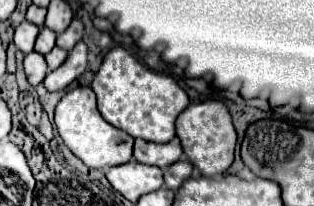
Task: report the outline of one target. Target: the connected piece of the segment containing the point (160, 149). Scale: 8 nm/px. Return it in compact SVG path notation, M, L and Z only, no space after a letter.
M174 137L168 143L148 143L144 139L136 139L134 143L134 159L146 165L156 165L160 169L166 169L180 157L182 157L182 147L178 137Z

